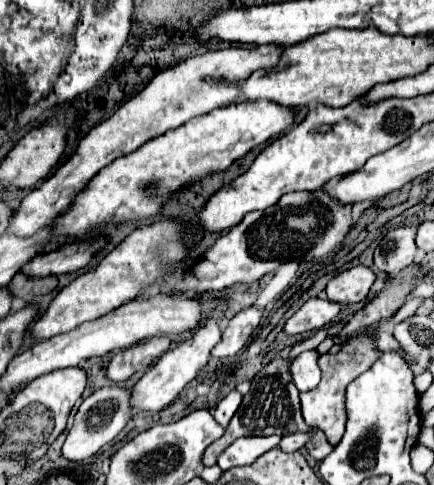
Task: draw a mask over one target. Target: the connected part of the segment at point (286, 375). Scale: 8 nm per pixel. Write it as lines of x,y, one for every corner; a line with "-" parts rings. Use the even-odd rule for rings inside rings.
277,358
273,362
269,362
265,368
261,368
261,372
257,372
257,376
251,380
251,390
249,394
243,396
243,402
239,406
239,410
235,412
235,416
231,418
225,434
215,440
211,446
207,446
205,454
203,454
203,464
205,466
215,466
217,464
217,456
237,438
241,436
283,436
283,434
291,434
291,432
307,432
309,426
305,424
303,416
301,416
301,406
299,406
299,392
291,380
291,360
289,358

